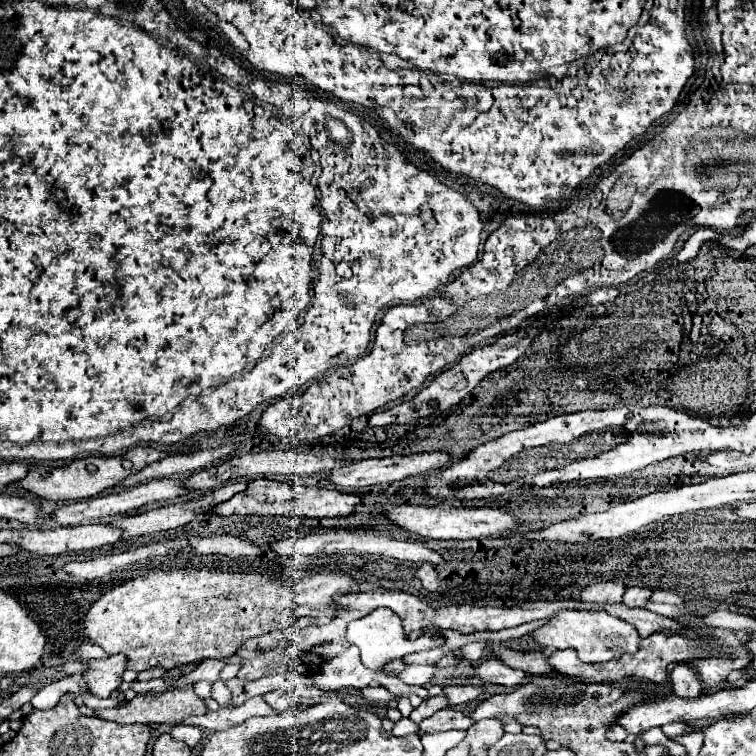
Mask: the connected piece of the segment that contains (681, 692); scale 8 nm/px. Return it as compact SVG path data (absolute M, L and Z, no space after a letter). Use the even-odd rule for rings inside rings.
M677 665L671 671L671 685L673 685L673 693L683 699L695 699L703 691L703 685L697 679L695 671L687 665Z

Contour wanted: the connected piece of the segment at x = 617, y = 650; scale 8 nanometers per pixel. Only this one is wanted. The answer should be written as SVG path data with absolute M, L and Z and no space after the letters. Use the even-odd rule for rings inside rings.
M593 611L557 613L543 627L535 629L531 633L531 637L535 639L535 643L541 649L549 649L549 651L575 649L583 663L603 663L603 661L615 659L615 657L625 655L625 653L635 653L637 643L639 643L639 635L637 635L633 625L629 625L617 617L611 617L605 611L599 611L599 613L593 613Z

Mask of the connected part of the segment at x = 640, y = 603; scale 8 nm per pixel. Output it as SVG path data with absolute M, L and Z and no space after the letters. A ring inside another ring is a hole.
M629 587L623 595L623 603L627 607L645 607L649 597L653 595L651 589L645 589L645 587Z

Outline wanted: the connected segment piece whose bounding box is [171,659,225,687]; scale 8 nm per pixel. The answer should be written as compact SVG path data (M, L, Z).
M221 659L201 661L201 663L197 665L197 669L193 669L189 675L185 675L185 677L177 679L171 687L183 687L183 685L189 685L189 683L195 683L195 681L201 681L201 679L205 679L205 681L213 683L213 681L217 681L217 679L219 679L219 671L221 671L223 667L225 667L225 663L223 663Z

